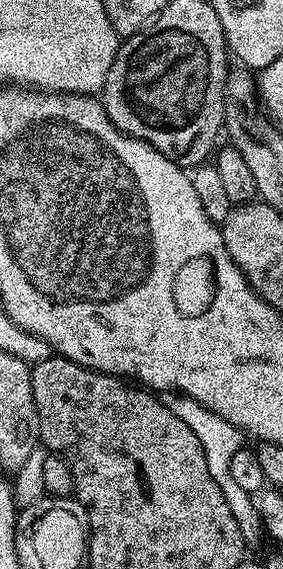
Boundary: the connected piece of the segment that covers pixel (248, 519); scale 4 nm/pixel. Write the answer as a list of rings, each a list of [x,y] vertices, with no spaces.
[[[168,394],[163,397],[163,401],[166,410],[170,410],[174,418],[182,418],[182,422],[190,426],[194,438],[198,438],[198,446],[202,446],[202,454],[206,454],[206,470],[226,498],[226,506],[230,506],[230,514],[234,514],[234,522],[238,522],[238,530],[242,530],[245,545],[252,546],[252,543],[262,536],[260,511],[256,508],[253,493],[242,490],[242,486],[237,486],[230,475],[230,458],[234,458],[234,454],[238,454],[238,450],[245,447],[246,433],[238,426],[226,422],[226,418],[218,418],[214,410],[206,410],[206,406],[194,402],[194,398],[189,396]]]

